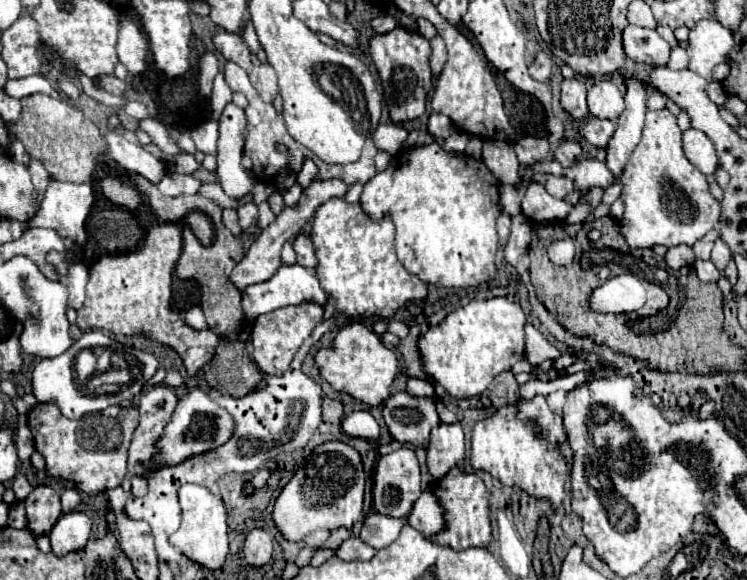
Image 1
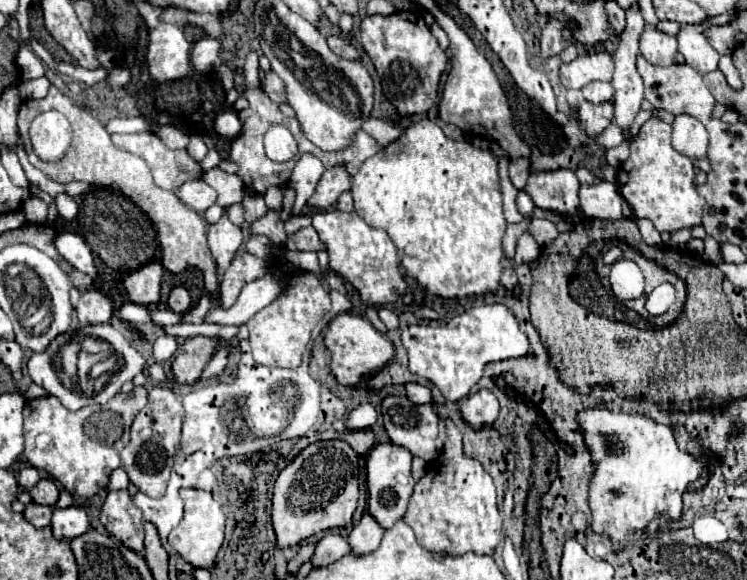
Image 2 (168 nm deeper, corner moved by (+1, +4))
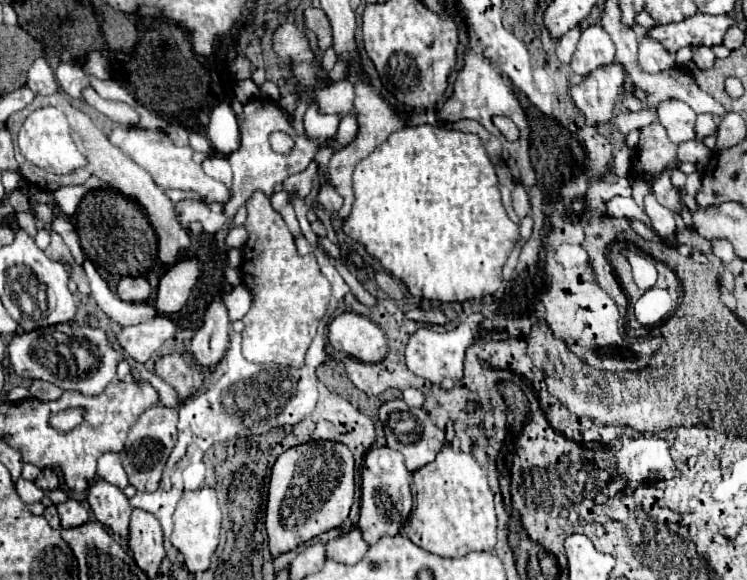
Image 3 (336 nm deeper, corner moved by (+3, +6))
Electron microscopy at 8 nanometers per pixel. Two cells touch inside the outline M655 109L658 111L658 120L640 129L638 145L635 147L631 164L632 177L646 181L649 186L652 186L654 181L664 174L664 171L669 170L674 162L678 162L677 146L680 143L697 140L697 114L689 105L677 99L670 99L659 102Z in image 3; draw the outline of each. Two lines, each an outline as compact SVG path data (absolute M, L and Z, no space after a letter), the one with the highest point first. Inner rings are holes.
M670 99L659 102L655 109L658 111L657 122L666 128L668 138L676 146L697 140L697 114L689 105L677 99Z
M659 122L640 129L638 145L635 147L631 175L646 181L649 186L669 170L677 160L678 147L668 138L666 128Z

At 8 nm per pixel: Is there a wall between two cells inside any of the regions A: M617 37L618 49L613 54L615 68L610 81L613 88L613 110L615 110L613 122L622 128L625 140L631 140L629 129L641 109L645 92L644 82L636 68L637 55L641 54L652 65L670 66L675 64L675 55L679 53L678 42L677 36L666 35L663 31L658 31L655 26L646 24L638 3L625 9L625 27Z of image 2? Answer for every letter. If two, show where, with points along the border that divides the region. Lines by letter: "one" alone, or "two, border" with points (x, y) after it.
A: two, border (647, 24), (639, 36), (639, 53)

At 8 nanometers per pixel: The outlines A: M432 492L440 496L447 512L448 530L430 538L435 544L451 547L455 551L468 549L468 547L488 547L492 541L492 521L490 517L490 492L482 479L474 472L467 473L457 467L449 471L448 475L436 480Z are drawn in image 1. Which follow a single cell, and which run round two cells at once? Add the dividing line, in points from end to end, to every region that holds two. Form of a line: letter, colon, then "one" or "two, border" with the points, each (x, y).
A: one

